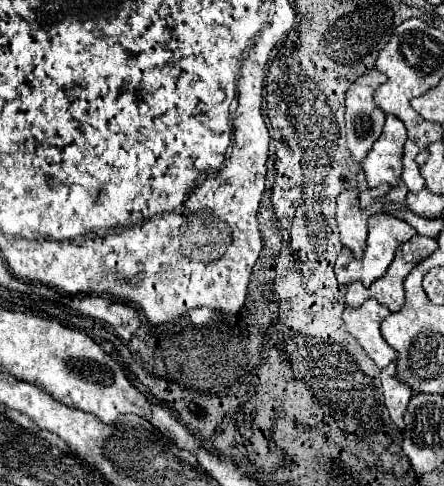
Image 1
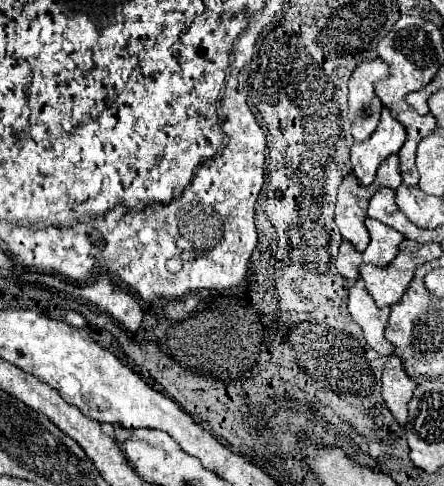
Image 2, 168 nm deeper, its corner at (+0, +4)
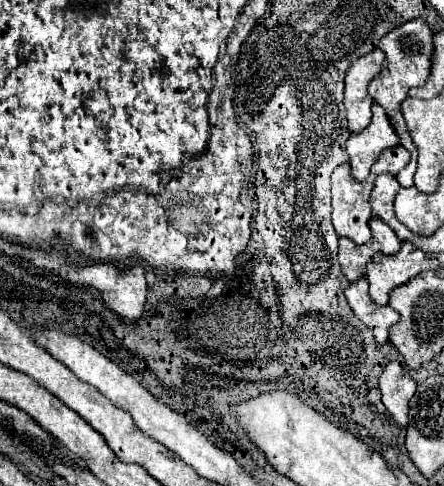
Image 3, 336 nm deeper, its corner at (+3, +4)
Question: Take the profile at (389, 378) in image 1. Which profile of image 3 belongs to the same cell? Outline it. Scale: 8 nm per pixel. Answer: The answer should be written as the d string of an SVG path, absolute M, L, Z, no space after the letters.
M390 361L380 375L380 393L384 407L402 427L408 423L408 403L416 391L414 379L402 369L398 361Z

